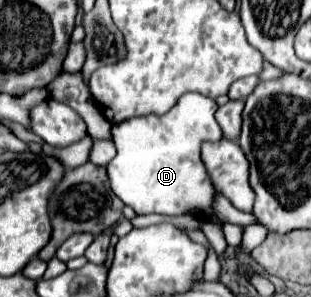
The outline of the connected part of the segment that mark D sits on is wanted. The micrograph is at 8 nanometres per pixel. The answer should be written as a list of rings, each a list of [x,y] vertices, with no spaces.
[[[185,93],[171,111],[161,117],[137,117],[113,125],[117,155],[107,165],[111,191],[137,215],[203,215],[219,223],[211,213],[213,185],[199,157],[205,139],[221,139],[221,127],[215,121],[217,103],[205,95]]]

